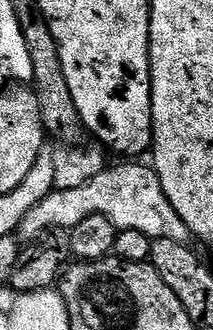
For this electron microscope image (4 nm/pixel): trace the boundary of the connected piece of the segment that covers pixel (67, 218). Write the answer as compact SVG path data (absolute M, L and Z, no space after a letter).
M121 163L110 164L91 183L83 183L83 187L71 187L71 191L54 189L48 193L21 220L20 236L26 242L37 238L38 233L45 233L48 229L73 229L75 223L83 223L91 215L103 215L111 219L117 230L143 231L143 235L154 239L175 239L175 243L186 243L191 234L187 223L179 219L179 211L171 207L171 199L163 191L159 183L159 175L148 164Z

